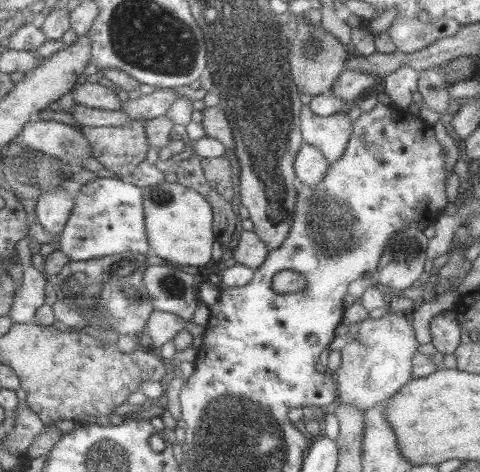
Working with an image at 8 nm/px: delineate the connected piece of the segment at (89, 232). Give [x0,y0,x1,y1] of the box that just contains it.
[60,176,149,261]

